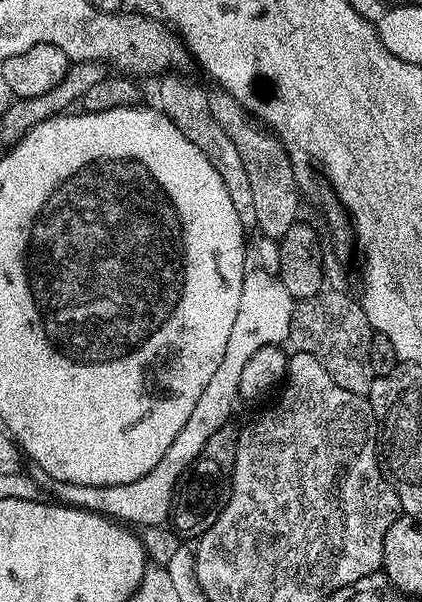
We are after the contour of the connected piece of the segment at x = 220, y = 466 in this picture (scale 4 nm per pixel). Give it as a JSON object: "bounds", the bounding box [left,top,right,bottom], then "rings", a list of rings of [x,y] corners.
{"bounds":[172,424,238,539],"rings":[[[233,424],[223,425],[208,443],[204,443],[204,451],[191,463],[190,468],[182,472],[178,486],[174,488],[174,503],[172,506],[172,526],[182,537],[197,539],[220,519],[220,511],[230,498],[232,491],[232,471],[236,463],[236,443],[238,442],[238,429]]]}

